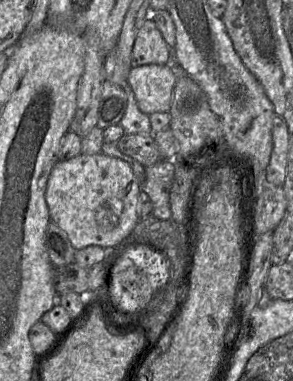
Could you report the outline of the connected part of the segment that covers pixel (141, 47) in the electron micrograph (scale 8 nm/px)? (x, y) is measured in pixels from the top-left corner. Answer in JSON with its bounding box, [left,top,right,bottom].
[132,17,170,67]

